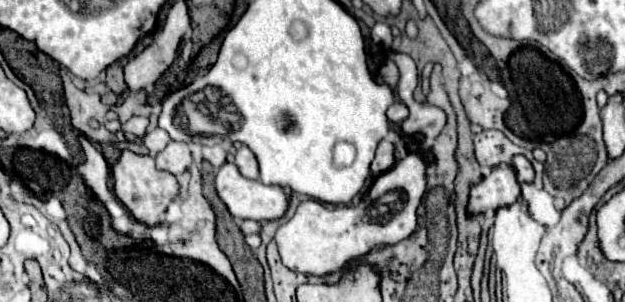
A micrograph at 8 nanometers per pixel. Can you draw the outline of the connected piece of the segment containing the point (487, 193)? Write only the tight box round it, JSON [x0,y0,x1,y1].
[468,164,520,216]

